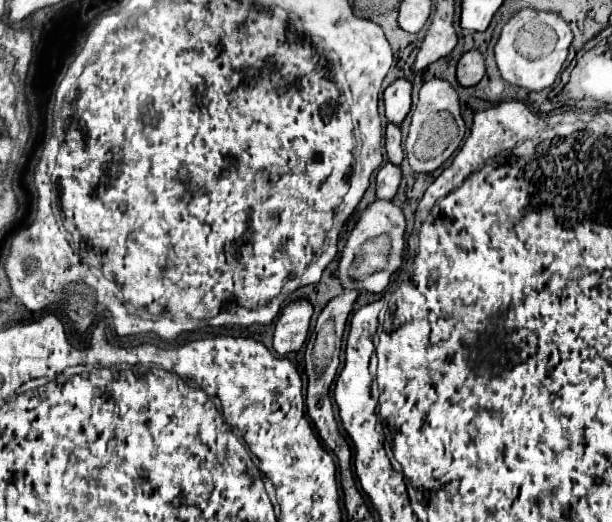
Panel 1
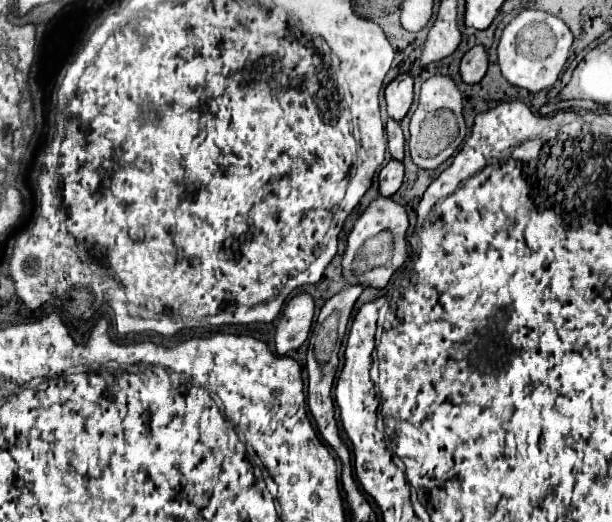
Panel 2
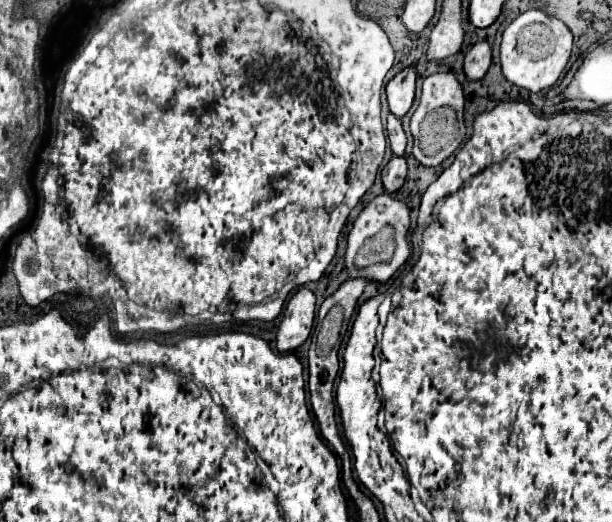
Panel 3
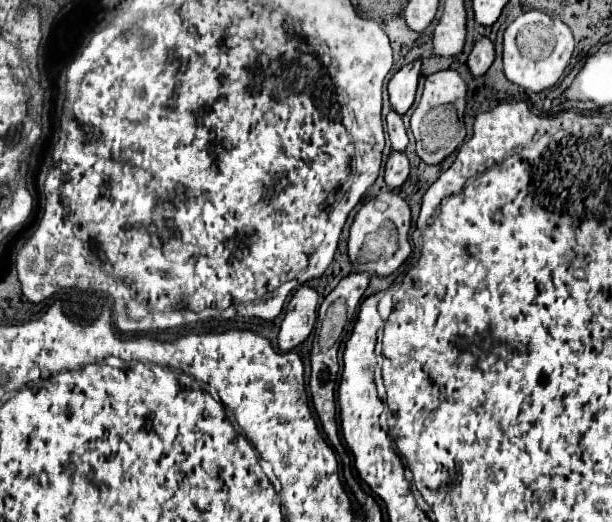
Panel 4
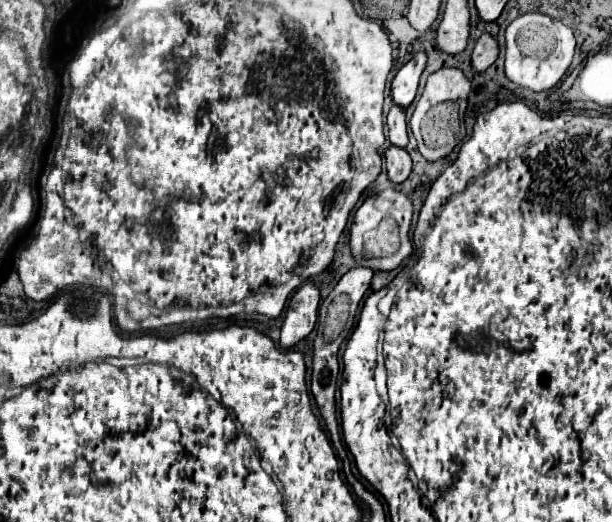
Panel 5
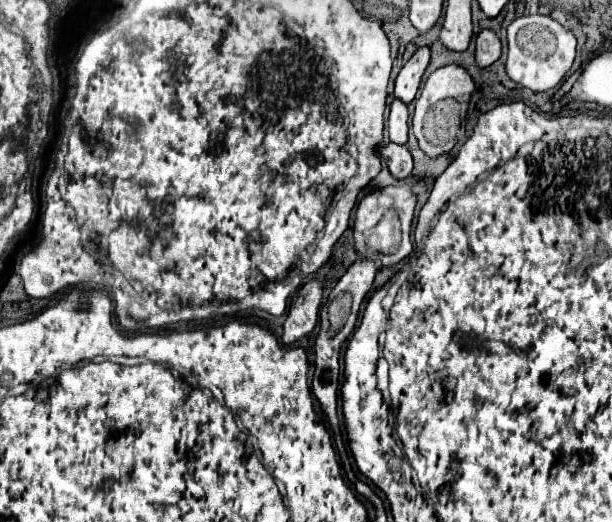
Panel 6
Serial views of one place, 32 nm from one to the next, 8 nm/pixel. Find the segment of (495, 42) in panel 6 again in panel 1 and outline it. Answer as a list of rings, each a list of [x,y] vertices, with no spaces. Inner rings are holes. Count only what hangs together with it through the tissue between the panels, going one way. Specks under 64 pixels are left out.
[[[478,50],[466,52],[456,68],[456,80],[460,86],[476,86],[484,76],[484,58]]]

